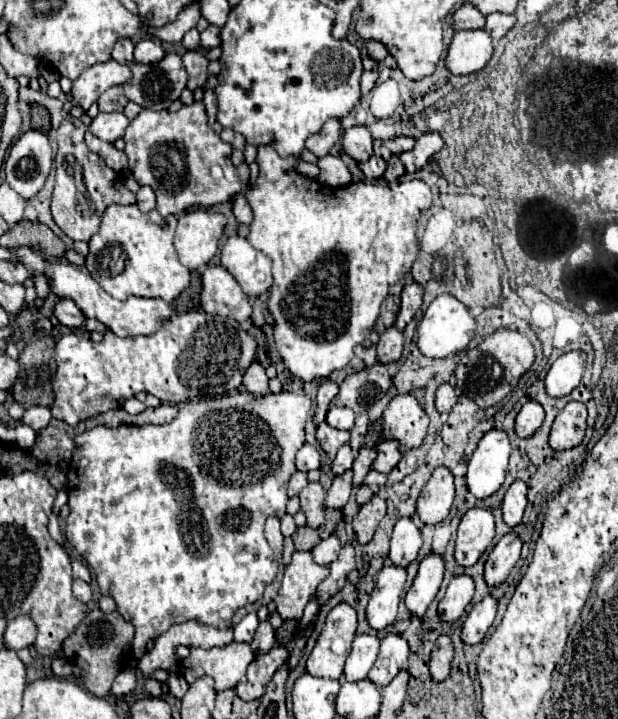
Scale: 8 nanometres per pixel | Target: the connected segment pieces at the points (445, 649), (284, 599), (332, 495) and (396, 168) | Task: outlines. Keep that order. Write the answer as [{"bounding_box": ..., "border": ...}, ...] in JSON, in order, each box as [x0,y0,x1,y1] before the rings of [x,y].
[{"bounding_box":[430,635,454,681],"border":[[[440,635],[440,639],[436,639],[432,655],[430,655],[430,675],[432,681],[444,681],[450,673],[450,665],[452,665],[452,657],[454,657],[454,647],[448,635]]]},{"bounding_box":[276,551,328,619],"border":[[[296,551],[292,563],[284,571],[284,579],[276,597],[276,611],[282,619],[300,619],[308,599],[328,577],[328,567],[314,563],[312,553]]]},{"bounding_box":[326,471,352,509],"border":[[[346,471],[344,475],[338,475],[332,481],[332,487],[326,493],[326,507],[344,509],[348,497],[350,497],[350,489],[352,489],[352,471]]]},{"bounding_box":[383,155,405,182],"border":[[[393,155],[387,162],[387,168],[383,177],[388,182],[393,182],[398,180],[403,174],[405,174],[405,172],[405,168],[399,159],[399,155]]]}]

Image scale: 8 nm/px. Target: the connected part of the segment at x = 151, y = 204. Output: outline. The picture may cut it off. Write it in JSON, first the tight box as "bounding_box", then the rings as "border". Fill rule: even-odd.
{"bounding_box":[136,187,156,213],"border":[[[140,187],[140,191],[136,193],[136,199],[138,199],[136,201],[138,209],[144,211],[144,213],[148,213],[148,211],[152,211],[156,207],[156,195],[154,195],[152,187]]]}

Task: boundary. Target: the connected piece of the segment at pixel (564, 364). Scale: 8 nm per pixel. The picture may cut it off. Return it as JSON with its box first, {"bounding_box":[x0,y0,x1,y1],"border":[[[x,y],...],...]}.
{"bounding_box":[544,351,586,397],"border":[[[570,351],[570,353],[560,355],[552,363],[552,367],[544,379],[546,393],[550,397],[570,395],[578,387],[584,369],[586,369],[586,355],[582,351]]]}

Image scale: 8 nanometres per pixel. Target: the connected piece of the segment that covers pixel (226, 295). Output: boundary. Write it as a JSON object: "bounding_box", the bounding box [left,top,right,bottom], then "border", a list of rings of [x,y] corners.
{"bounding_box":[200,265,252,323],"border":[[[220,265],[208,267],[202,273],[202,293],[200,305],[210,315],[230,317],[238,323],[250,319],[252,305],[236,279]]]}

